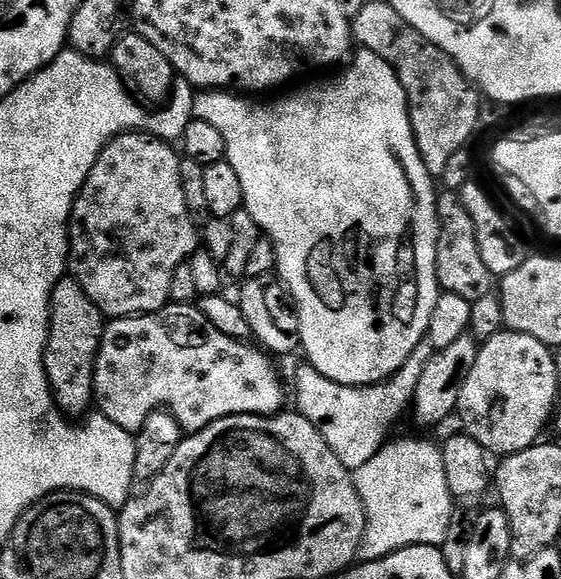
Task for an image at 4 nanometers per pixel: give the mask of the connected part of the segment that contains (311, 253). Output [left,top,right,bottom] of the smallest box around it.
[194,48,440,385]

